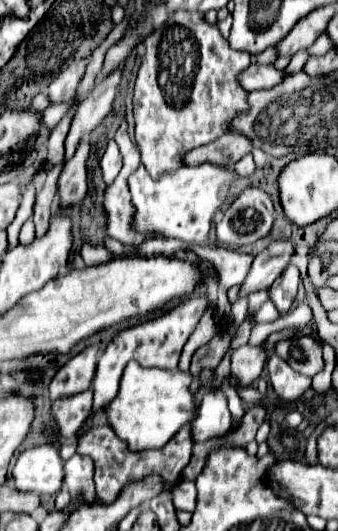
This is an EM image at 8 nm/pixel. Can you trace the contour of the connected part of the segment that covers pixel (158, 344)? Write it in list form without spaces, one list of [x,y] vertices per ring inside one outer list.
[[[189,297],[189,299],[183,299],[179,305],[171,307],[161,317],[149,319],[145,323],[137,323],[133,327],[119,331],[113,337],[113,341],[107,345],[107,349],[103,351],[103,355],[99,357],[99,363],[97,363],[93,411],[103,409],[117,395],[121,373],[131,359],[135,359],[141,367],[159,367],[159,369],[167,369],[167,371],[175,369],[179,363],[179,357],[181,357],[183,345],[187,343],[189,335],[195,331],[197,323],[205,311],[207,311],[205,297]]]

